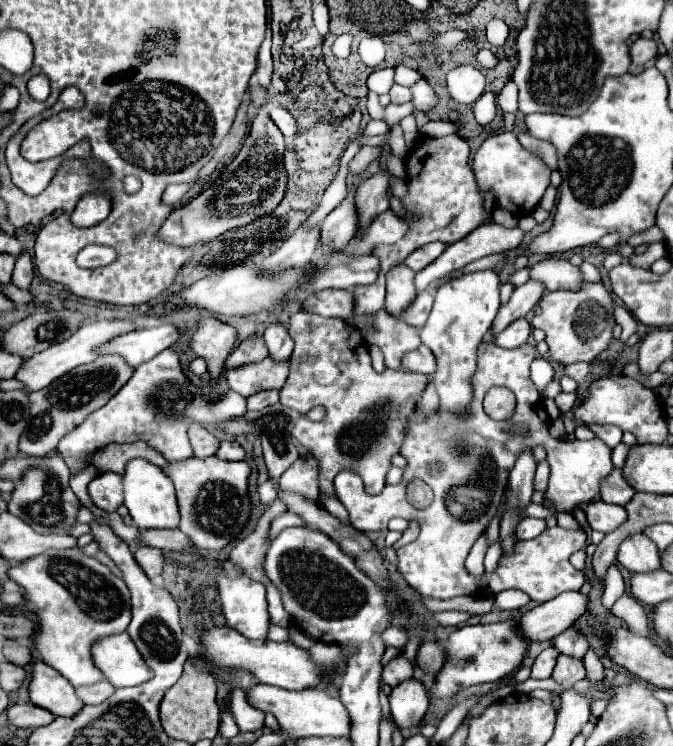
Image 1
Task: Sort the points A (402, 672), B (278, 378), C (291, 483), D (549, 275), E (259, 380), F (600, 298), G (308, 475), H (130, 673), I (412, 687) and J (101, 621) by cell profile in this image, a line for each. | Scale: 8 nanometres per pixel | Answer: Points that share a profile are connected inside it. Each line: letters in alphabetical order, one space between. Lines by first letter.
A
B E
C G
D
F
H
I
J

